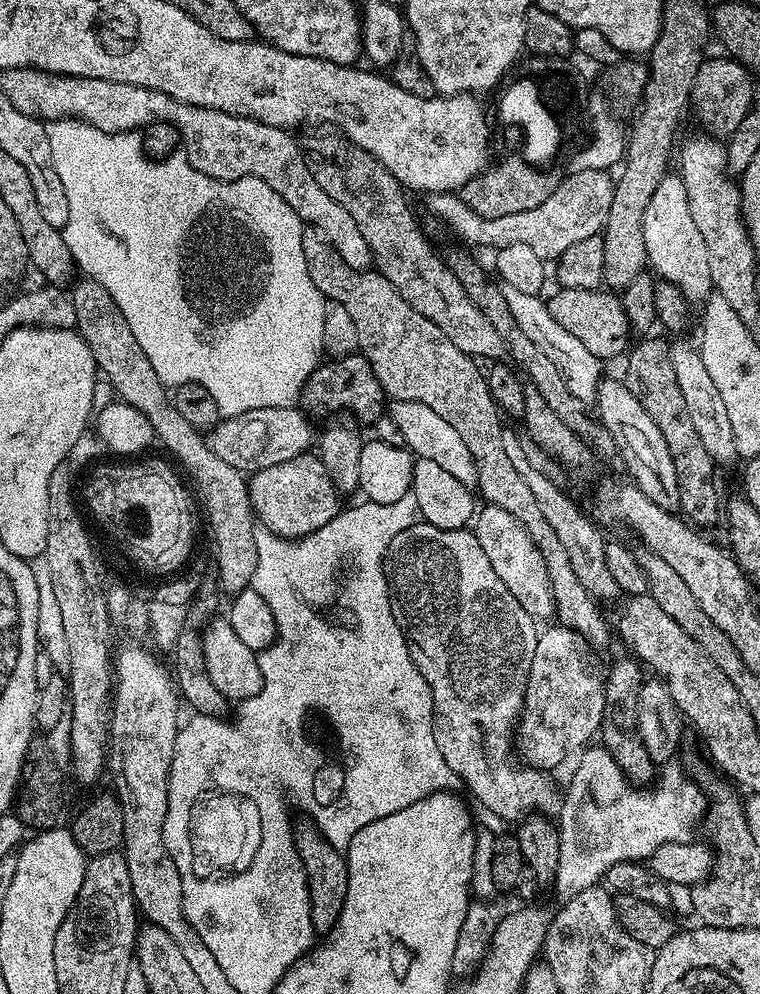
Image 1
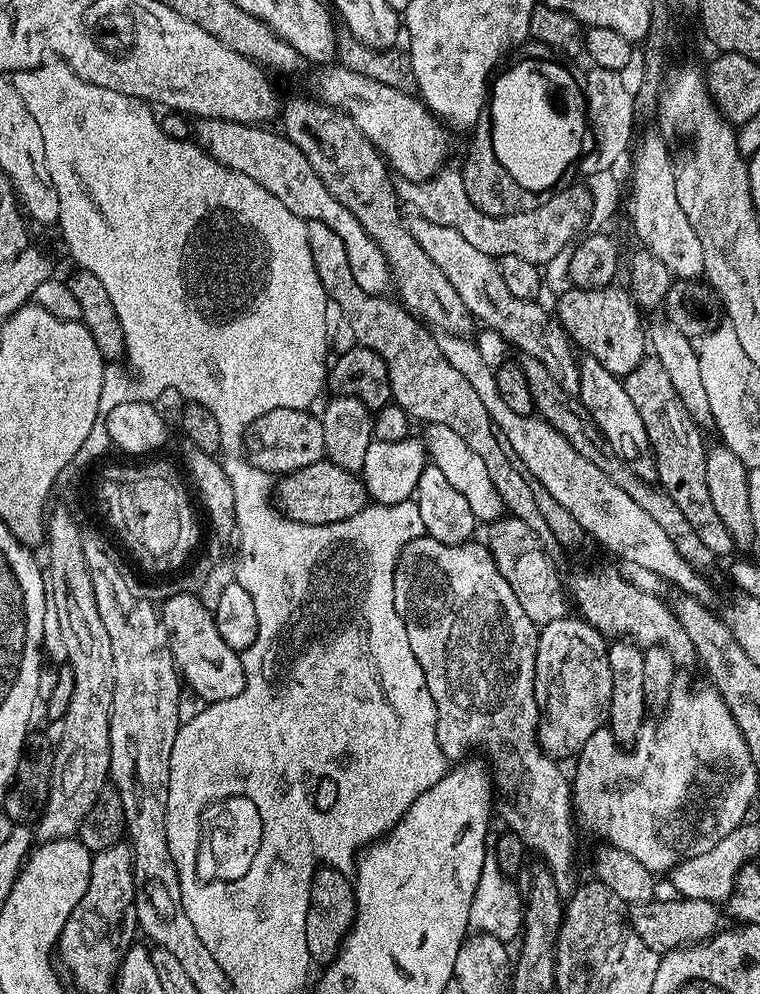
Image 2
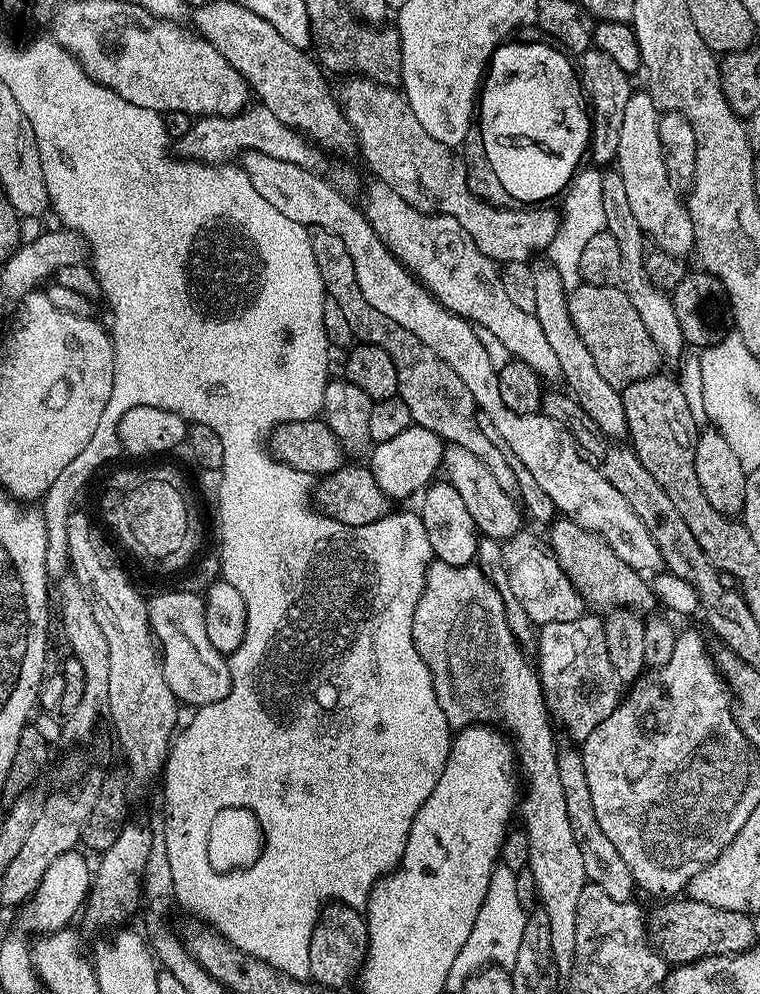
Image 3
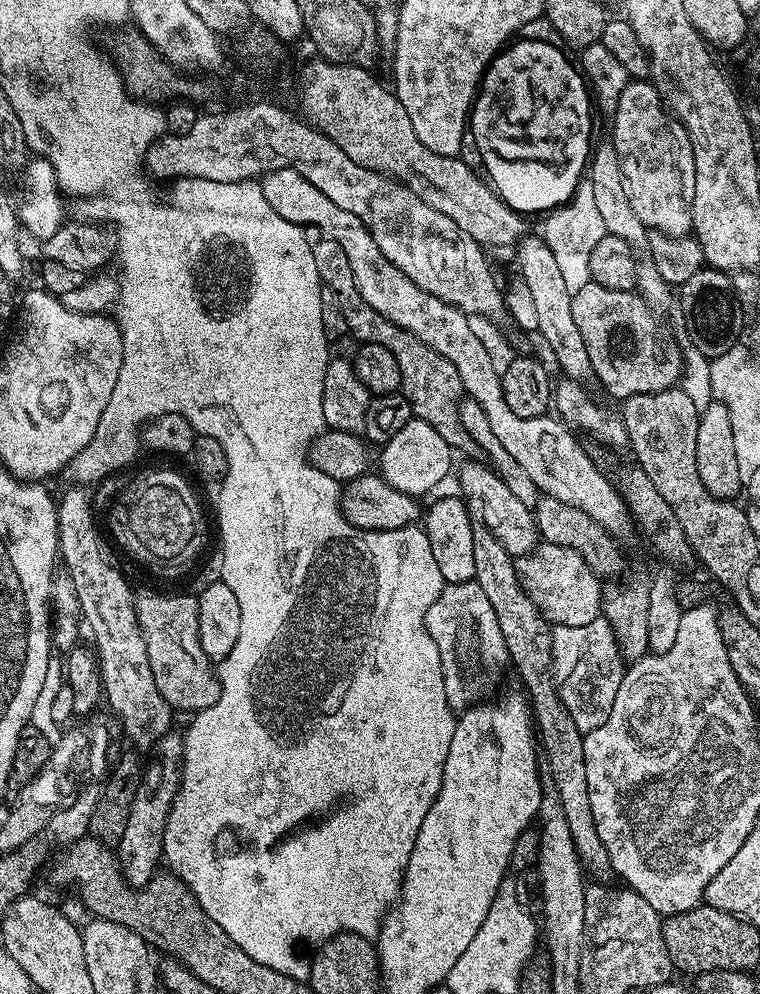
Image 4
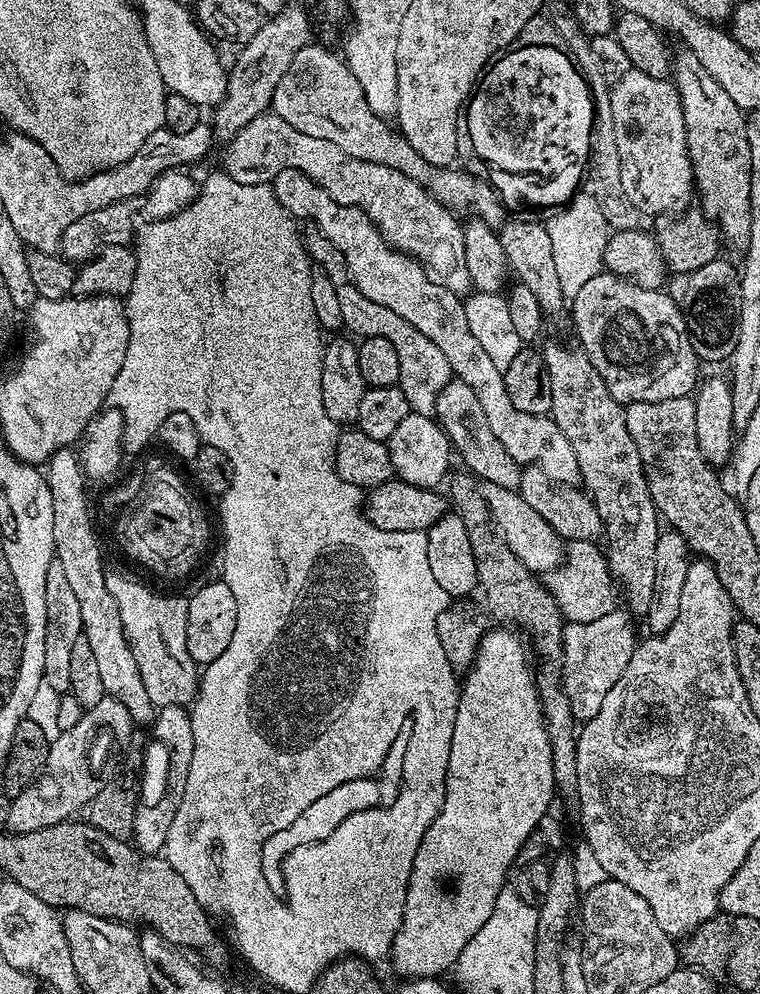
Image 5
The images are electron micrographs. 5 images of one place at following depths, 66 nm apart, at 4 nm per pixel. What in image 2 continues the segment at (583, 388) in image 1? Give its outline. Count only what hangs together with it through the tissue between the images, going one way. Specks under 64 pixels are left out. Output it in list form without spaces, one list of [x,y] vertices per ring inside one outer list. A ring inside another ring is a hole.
[[[417,216],[412,220],[408,225],[415,241],[430,258],[433,258],[434,264],[442,274],[446,274],[446,278],[454,286],[466,308],[470,310],[473,319],[479,323],[481,321],[481,325],[487,329],[496,331],[513,349],[531,352],[533,356],[544,361],[567,392],[579,393],[580,370],[577,357],[575,355],[572,357],[573,345],[551,311],[549,309],[547,311],[539,301],[515,298],[502,279],[500,266],[495,257],[475,249],[458,230]]]

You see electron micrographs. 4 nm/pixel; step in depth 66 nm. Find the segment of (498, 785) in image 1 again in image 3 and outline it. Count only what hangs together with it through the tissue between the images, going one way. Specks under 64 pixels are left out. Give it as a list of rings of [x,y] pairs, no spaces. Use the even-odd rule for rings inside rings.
[[[433,562],[428,566],[428,573],[424,579],[424,592],[420,595],[420,601],[414,610],[412,637],[414,638],[414,646],[422,654],[422,660],[426,662],[426,666],[430,670],[432,681],[434,682],[434,694],[438,698],[438,706],[442,706],[442,714],[446,714],[446,722],[449,729],[459,730],[470,728],[473,724],[482,724],[495,726],[497,729],[507,733],[509,737],[514,738],[514,751],[518,757],[518,768],[522,773],[523,784],[522,799],[518,804],[518,816],[519,819],[520,816],[524,819],[522,830],[528,835],[528,841],[530,842],[530,858],[528,859],[527,867],[534,874],[539,903],[544,903],[541,904],[542,910],[550,918],[550,943],[554,945],[554,962],[558,962],[558,970],[562,974],[567,974],[572,971],[572,963],[574,962],[574,930],[578,922],[578,898],[582,898],[582,890],[585,884],[588,883],[588,879],[586,878],[586,869],[582,866],[582,854],[578,851],[578,842],[574,842],[574,830],[570,830],[570,813],[566,811],[566,790],[562,790],[562,781],[558,778],[558,758],[556,757],[558,743],[556,744],[556,736],[552,733],[554,721],[548,711],[548,704],[544,700],[544,691],[540,685],[537,669],[534,667],[533,661],[531,664],[524,657],[525,649],[508,625],[508,605],[505,593],[497,588],[491,578],[475,563],[463,564],[462,567],[455,568],[449,564]]]

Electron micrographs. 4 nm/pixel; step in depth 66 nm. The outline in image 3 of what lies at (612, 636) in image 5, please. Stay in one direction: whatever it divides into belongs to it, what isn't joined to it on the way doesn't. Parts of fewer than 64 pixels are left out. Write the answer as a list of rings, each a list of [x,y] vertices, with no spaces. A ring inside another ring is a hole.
[[[585,614],[574,622],[550,622],[539,629],[538,644],[539,640],[538,675],[548,711],[576,739],[573,741],[582,742],[610,718],[622,699],[622,685],[610,666],[610,650],[606,650],[603,619]]]

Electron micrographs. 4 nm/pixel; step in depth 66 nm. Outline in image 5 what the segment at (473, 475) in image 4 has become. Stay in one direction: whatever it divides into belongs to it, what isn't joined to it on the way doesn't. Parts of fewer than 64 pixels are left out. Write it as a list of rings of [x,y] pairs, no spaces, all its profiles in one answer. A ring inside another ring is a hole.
[[[481,483],[480,493],[482,498],[486,498],[486,506],[492,515],[492,524],[496,531],[506,542],[506,546],[510,546],[514,558],[522,562],[522,566],[537,574],[547,574],[561,567],[562,557],[566,551],[565,541],[561,540],[560,535],[546,522],[546,518],[538,514],[538,510],[532,509],[521,498],[519,491],[511,492],[502,486]]]

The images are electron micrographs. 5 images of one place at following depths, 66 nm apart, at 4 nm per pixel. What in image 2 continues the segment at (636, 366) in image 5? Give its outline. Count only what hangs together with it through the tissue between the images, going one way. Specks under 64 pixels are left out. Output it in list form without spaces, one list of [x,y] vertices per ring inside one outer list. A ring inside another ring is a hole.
[[[623,287],[571,288],[555,301],[555,315],[569,341],[583,355],[598,358],[610,374],[625,377],[646,355],[646,324],[640,321],[641,309]]]

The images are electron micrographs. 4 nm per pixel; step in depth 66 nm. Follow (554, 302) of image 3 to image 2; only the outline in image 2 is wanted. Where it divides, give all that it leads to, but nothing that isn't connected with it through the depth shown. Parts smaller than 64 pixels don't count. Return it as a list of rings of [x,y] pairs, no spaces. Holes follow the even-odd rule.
[[[581,355],[578,360],[580,370],[580,390],[578,398],[586,406],[596,425],[599,426],[604,437],[612,444],[618,445],[621,456],[627,460],[628,465],[636,471],[643,480],[649,482],[656,480],[656,458],[652,454],[648,443],[648,435],[642,426],[642,418],[626,394],[624,382],[621,377],[610,374],[602,362],[593,356]]]

